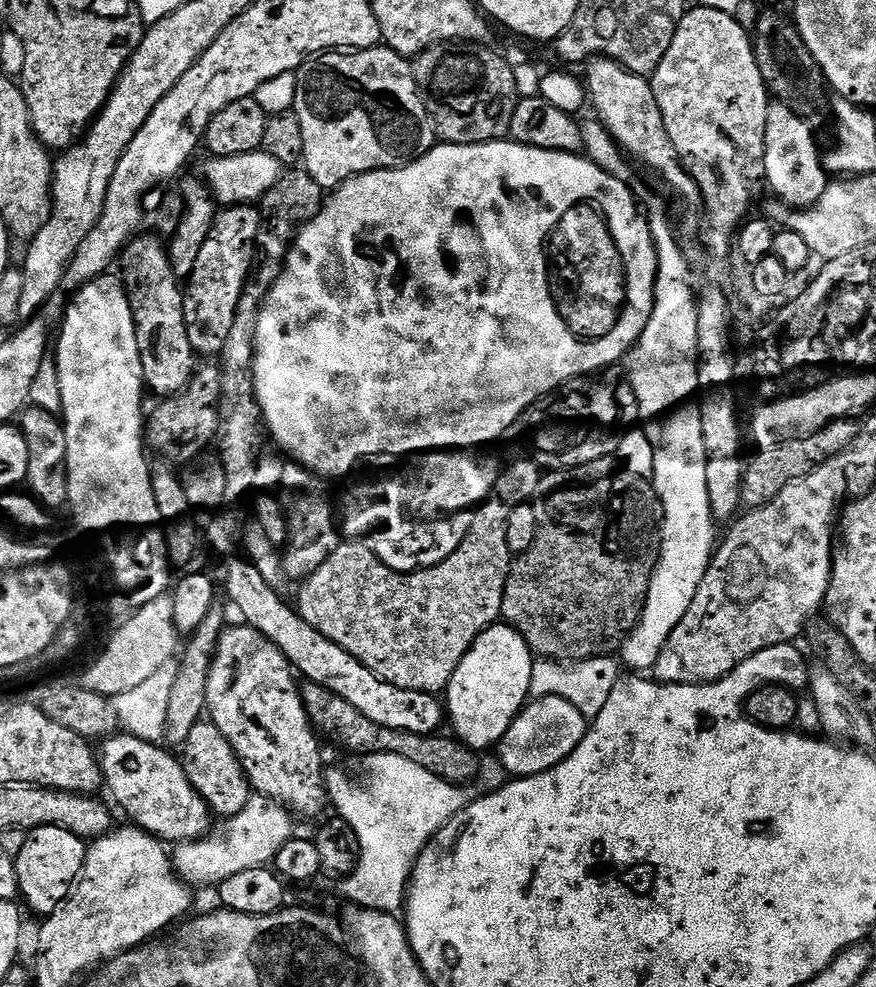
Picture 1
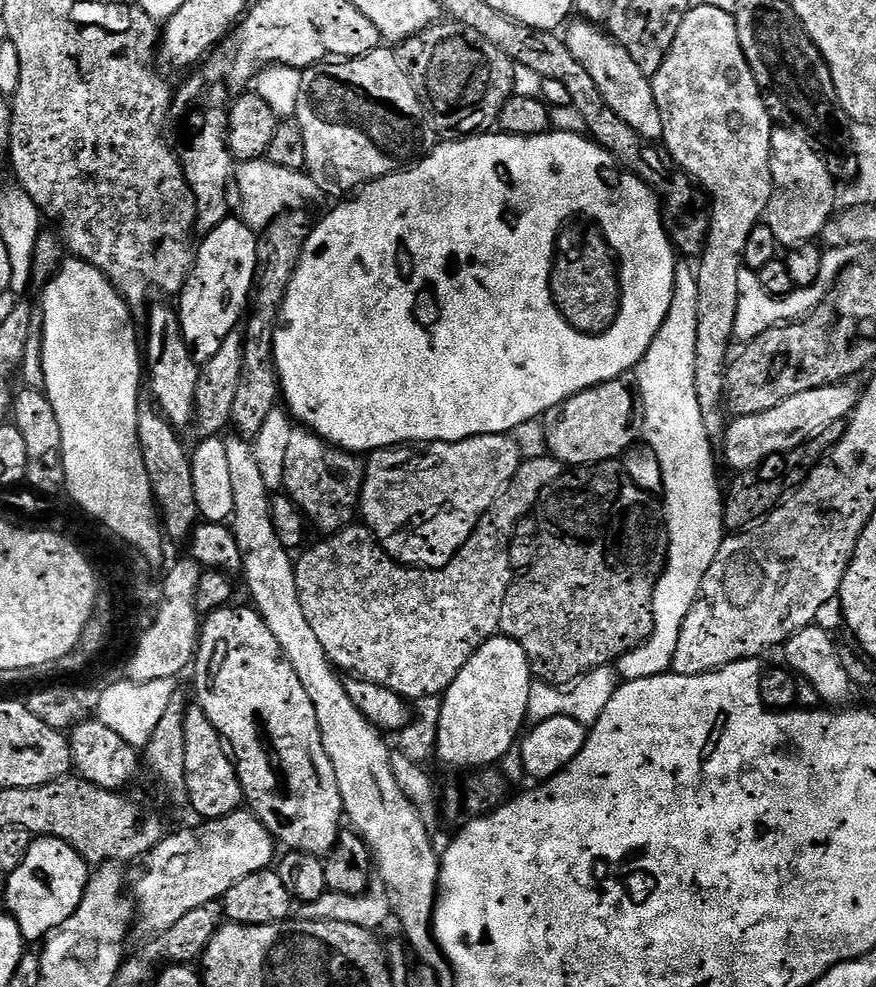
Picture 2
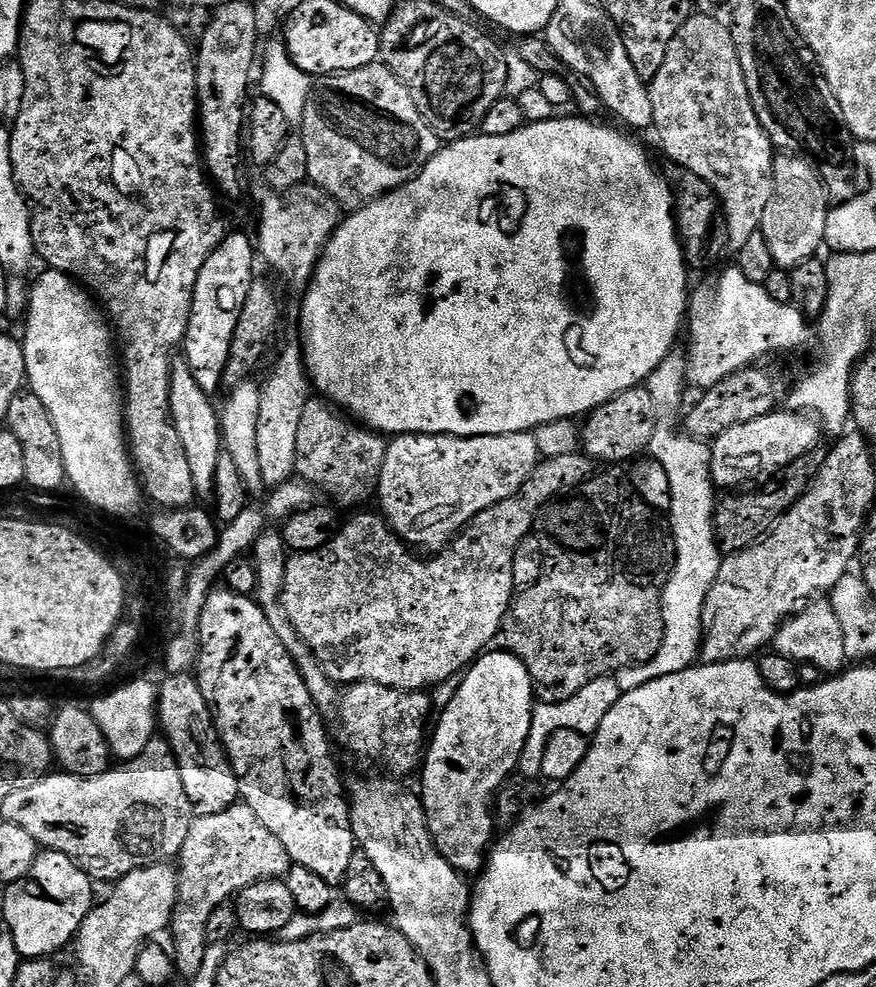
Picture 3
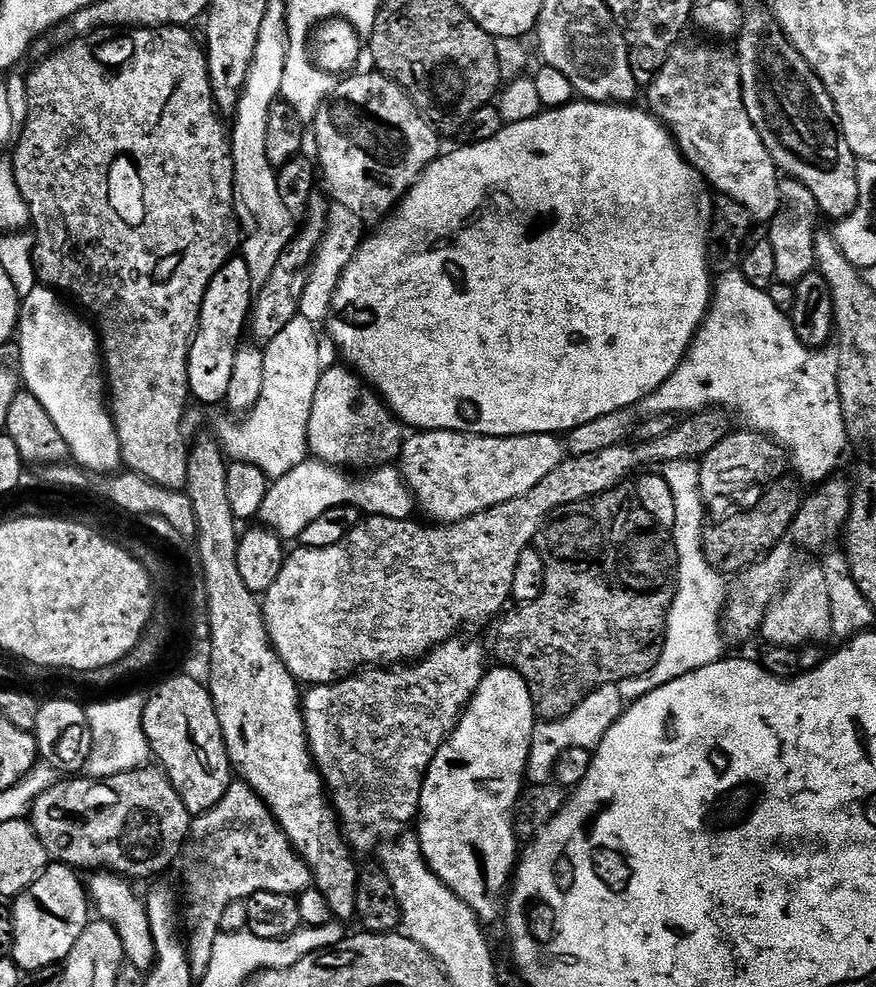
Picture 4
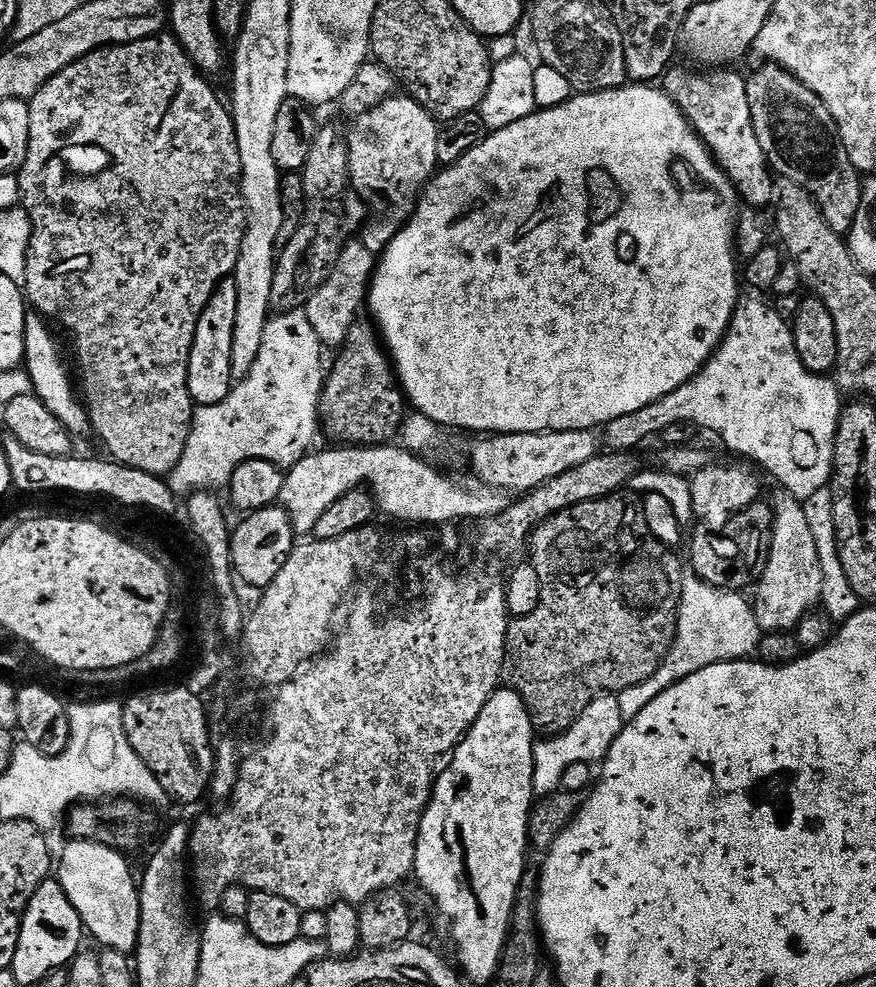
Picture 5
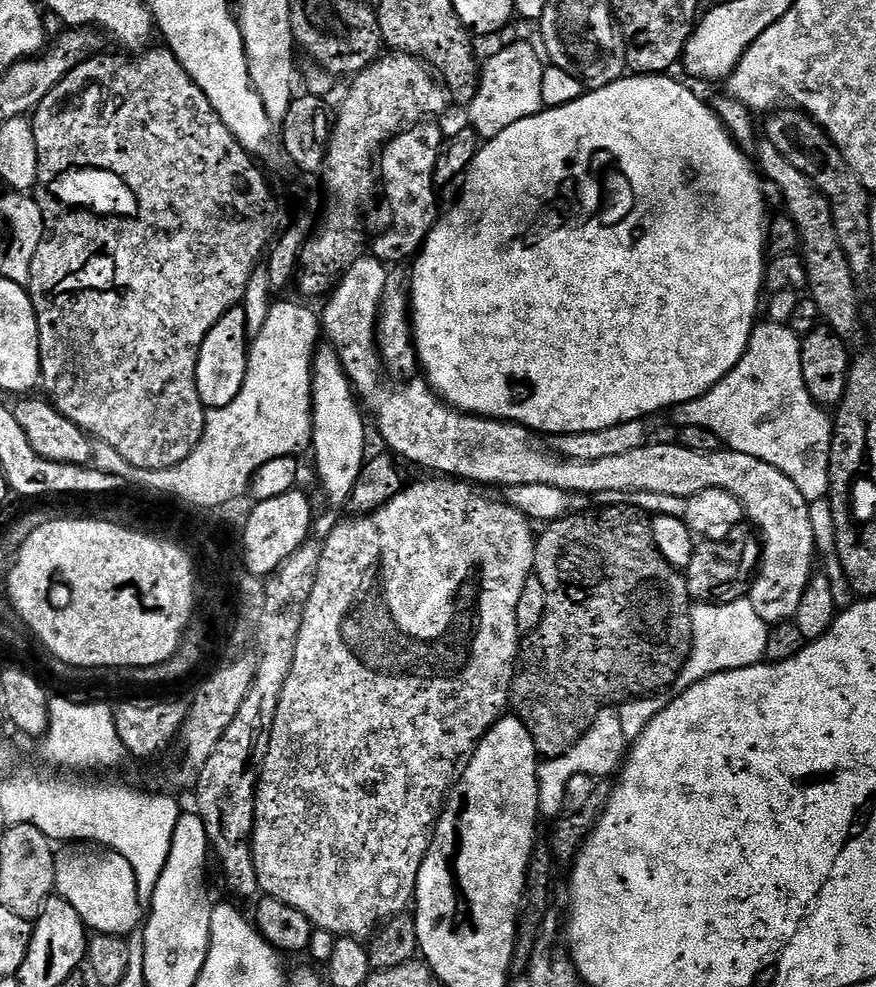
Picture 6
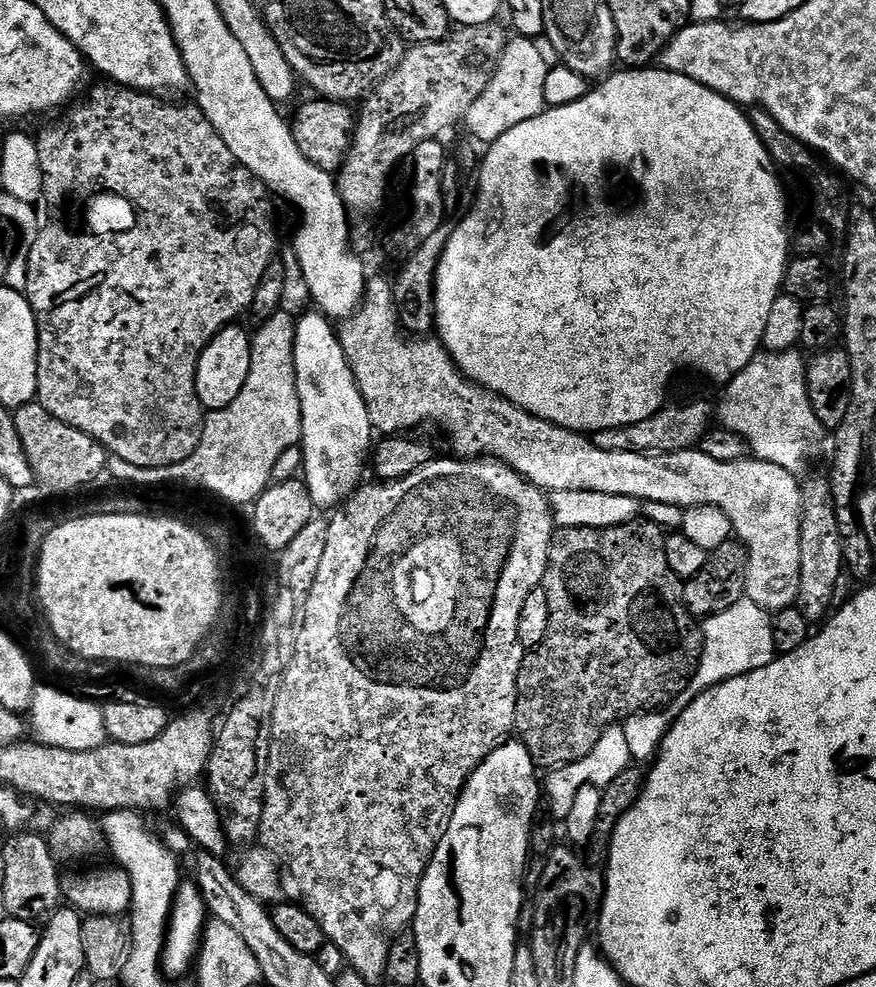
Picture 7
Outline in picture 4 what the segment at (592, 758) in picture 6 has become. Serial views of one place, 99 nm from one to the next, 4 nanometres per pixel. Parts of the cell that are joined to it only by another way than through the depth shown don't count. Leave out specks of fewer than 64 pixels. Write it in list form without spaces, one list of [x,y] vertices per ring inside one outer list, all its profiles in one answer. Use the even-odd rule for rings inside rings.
[[[603,684],[601,688],[590,693],[570,715],[537,723],[532,735],[532,749],[528,755],[527,775],[531,783],[542,784],[551,781],[558,758],[568,748],[596,749],[602,738],[606,738],[606,730],[610,730],[610,726],[620,720],[625,707],[626,702],[619,687],[615,684]]]

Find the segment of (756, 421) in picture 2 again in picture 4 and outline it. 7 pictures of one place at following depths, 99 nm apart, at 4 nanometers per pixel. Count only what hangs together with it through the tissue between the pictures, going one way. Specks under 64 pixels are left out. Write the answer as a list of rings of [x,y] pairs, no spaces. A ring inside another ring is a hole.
[[[733,431],[699,461],[700,492],[704,497],[732,496],[739,488],[744,488],[747,484],[764,486],[785,475],[786,453],[776,441],[769,439],[761,432],[741,431]]]

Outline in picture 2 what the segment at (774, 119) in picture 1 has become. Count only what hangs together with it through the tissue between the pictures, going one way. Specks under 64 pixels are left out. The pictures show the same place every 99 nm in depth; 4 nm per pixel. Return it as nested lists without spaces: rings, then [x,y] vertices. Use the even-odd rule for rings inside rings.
[[[775,127],[771,136],[771,176],[772,194],[764,222],[773,231],[777,245],[791,250],[815,241],[837,209],[838,188],[823,155],[803,133]]]

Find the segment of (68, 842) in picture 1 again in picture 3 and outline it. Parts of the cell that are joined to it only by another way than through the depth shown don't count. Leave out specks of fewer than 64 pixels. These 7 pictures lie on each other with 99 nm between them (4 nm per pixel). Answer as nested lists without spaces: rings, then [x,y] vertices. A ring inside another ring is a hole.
[[[41,851],[30,874],[18,882],[7,885],[4,891],[4,920],[8,923],[7,935],[14,938],[18,954],[24,960],[55,957],[64,947],[71,945],[82,922],[92,911],[94,881],[66,854]]]

